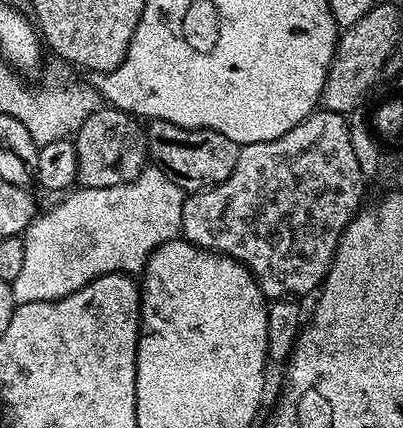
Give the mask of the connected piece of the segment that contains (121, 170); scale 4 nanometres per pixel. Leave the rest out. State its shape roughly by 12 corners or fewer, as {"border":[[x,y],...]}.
{"border":[[102,105],[73,139],[77,183],[107,189],[147,166],[142,124]]}

